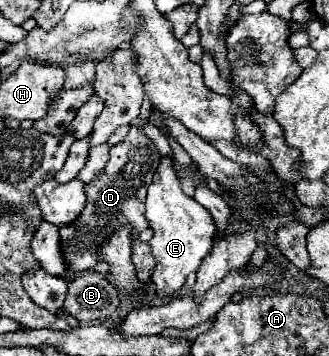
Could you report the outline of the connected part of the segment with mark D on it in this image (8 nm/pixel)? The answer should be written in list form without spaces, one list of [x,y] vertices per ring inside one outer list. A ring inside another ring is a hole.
[[[136,126],[130,128],[124,142],[114,146],[110,150],[110,160],[102,174],[94,178],[94,182],[86,184],[86,206],[78,214],[78,218],[68,224],[60,226],[60,248],[62,256],[68,266],[68,278],[86,272],[90,268],[96,268],[102,258],[98,254],[102,242],[110,238],[110,234],[118,232],[122,226],[130,226],[130,238],[136,240],[142,230],[148,228],[148,222],[144,218],[144,198],[146,198],[146,186],[152,182],[154,170],[158,166],[158,150],[154,142],[142,134]]]

